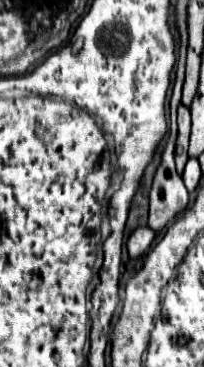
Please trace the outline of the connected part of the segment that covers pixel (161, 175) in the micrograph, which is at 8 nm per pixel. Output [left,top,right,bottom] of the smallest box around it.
[148,134,188,230]

